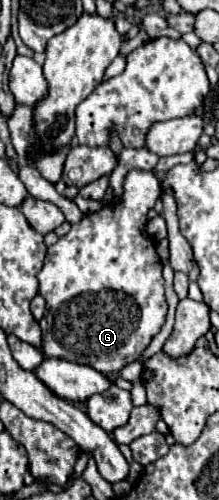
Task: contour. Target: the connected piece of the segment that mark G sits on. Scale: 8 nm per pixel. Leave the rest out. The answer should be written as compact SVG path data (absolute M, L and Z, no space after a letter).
M130 170L124 178L120 200L104 206L100 212L86 214L78 224L72 224L66 236L58 238L58 242L48 248L44 268L38 274L38 292L46 300L46 314L40 320L42 352L46 358L86 364L108 374L136 362L160 332L166 322L168 304L164 298L162 262L156 252L156 242L146 234L148 210L154 208L160 194L162 186L152 170Z

